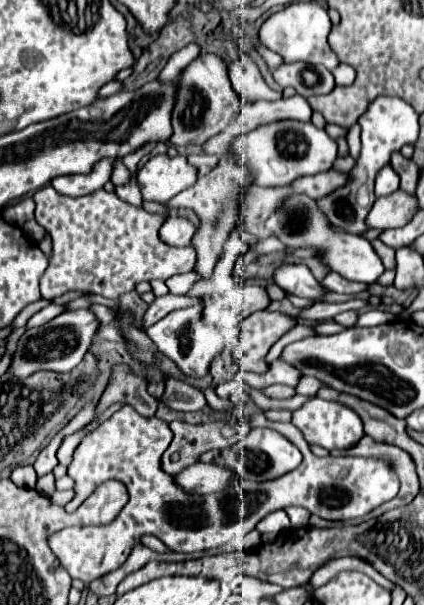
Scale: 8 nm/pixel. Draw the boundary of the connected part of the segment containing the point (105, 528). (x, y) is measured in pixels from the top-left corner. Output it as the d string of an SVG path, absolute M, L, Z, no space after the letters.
M125 405L123 409L119 409L109 421L105 421L97 431L93 431L91 435L87 435L81 445L77 447L75 455L73 455L73 463L69 465L69 477L75 479L75 499L69 501L65 505L67 511L75 511L83 501L85 495L91 495L101 483L117 479L121 481L127 491L129 491L129 501L127 505L121 509L121 513L107 525L87 525L87 527L65 527L57 533L53 533L49 537L49 547L53 549L53 553L57 555L57 559L61 561L61 565L69 571L71 577L81 579L83 583L91 583L93 579L103 577L109 571L119 569L125 561L121 561L121 557L127 557L133 549L133 545L139 543L141 535L155 535L163 541L165 547L169 547L171 551L177 553L195 553L195 551L205 551L211 547L219 547L223 545L227 539L231 539L233 535L223 535L223 529L227 525L237 527L239 535L245 535L249 531L255 529L255 525L267 517L273 511L285 509L285 507L305 507L307 511L311 511L313 515L319 515L323 519L329 521L347 521L347 519L355 519L355 517L363 517L369 511L373 511L375 507L379 507L381 503L393 499L399 491L399 479L393 471L393 467L379 457L315 457L307 445L307 441L303 439L301 431L293 425L293 423L273 423L267 421L263 417L261 411L253 413L249 417L249 425L251 427L269 427L279 431L281 435L285 435L301 453L303 453L303 463L277 477L271 481L247 481L247 479L239 479L233 485L225 487L223 491L215 493L215 495L183 495L183 491L173 483L173 479L169 479L165 475L165 471L161 471L161 458L163 453L170 445L173 433L169 429L168 423L157 419L157 417L141 417L131 405Z

